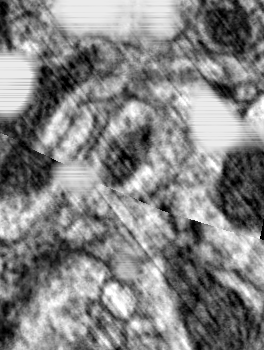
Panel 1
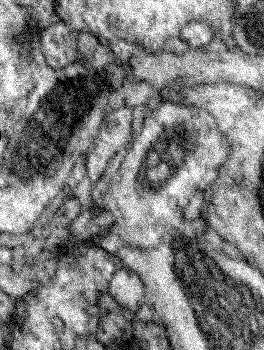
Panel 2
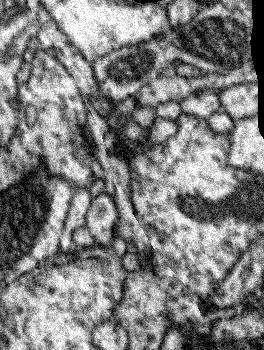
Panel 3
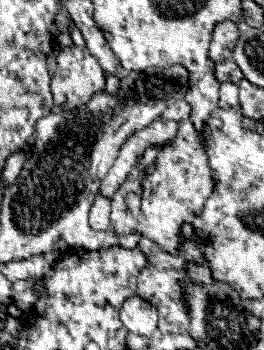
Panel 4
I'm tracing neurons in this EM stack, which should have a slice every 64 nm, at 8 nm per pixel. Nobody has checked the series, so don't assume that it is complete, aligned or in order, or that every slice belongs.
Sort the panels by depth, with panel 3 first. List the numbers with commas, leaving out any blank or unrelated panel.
3, 4, 1, 2

